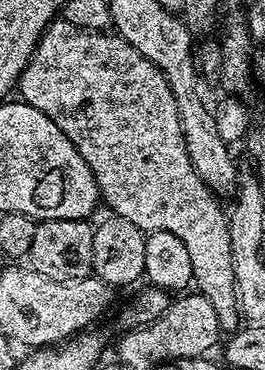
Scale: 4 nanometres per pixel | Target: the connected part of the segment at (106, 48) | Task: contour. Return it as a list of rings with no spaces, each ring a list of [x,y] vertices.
[[[54,19],[45,28],[27,67],[21,72],[19,97],[43,111],[43,115],[75,143],[79,155],[83,155],[87,167],[91,167],[95,175],[100,200],[109,204],[110,214],[127,219],[127,223],[135,223],[135,227],[146,234],[167,231],[181,240],[191,259],[192,284],[196,292],[202,293],[211,307],[215,307],[215,319],[219,319],[222,330],[229,335],[236,333],[243,318],[237,305],[229,219],[226,210],[221,210],[217,202],[220,200],[205,186],[187,155],[175,95],[171,95],[171,87],[163,74],[116,32],[84,29],[70,21]]]

